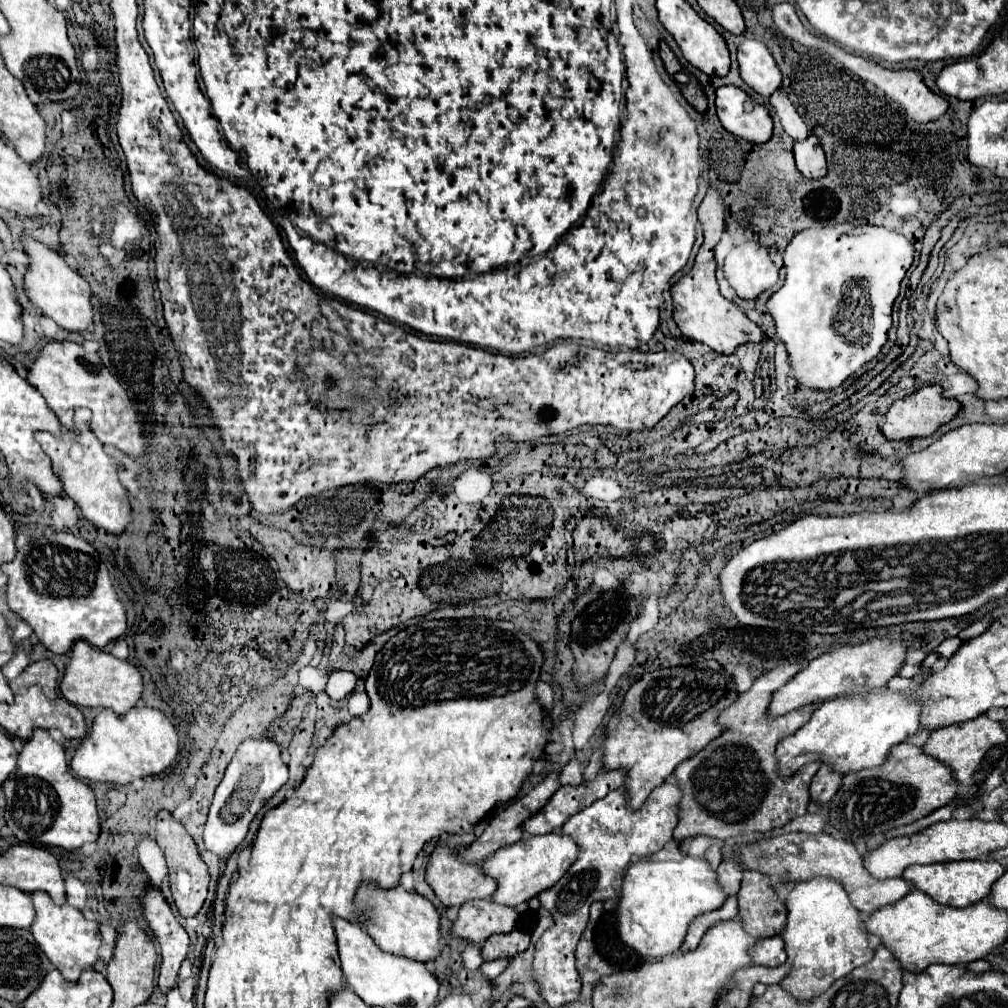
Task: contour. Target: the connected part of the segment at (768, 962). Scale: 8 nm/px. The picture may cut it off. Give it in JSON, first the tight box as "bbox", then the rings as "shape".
{"bbox":[751,935,787,967],"shape":[[[779,935],[769,937],[769,939],[761,939],[755,949],[751,949],[751,959],[757,965],[765,965],[765,967],[779,967],[787,961],[787,953],[785,953],[785,943]]]}

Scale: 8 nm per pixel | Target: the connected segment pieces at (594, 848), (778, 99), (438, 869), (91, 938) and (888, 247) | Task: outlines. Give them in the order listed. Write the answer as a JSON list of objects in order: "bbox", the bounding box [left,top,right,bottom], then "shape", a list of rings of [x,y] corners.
[{"bbox":[535,781,681,1007],"shape":[[[665,781],[645,805],[637,811],[629,807],[629,793],[625,787],[611,791],[607,797],[595,801],[587,809],[569,817],[563,825],[563,833],[571,835],[579,845],[579,859],[569,867],[557,885],[539,893],[539,901],[547,907],[555,919],[555,927],[547,929],[535,943],[535,981],[541,985],[543,997],[551,1007],[563,1007],[573,1003],[581,995],[581,977],[575,965],[575,947],[587,927],[589,910],[593,901],[619,899],[619,889],[613,889],[613,881],[619,879],[619,871],[629,865],[631,857],[649,857],[663,849],[673,839],[673,829],[679,821],[679,797],[681,789],[675,781]]]},{"bbox":[769,89,809,141],"shape":[[[777,89],[769,101],[771,101],[773,109],[777,111],[777,115],[781,119],[781,125],[783,125],[787,135],[791,135],[795,141],[801,141],[809,135],[809,129],[807,129],[805,121],[801,119],[801,115],[793,107],[793,103],[787,99],[783,89]]]},{"bbox":[427,847,497,907],"shape":[[[435,847],[427,863],[427,883],[433,887],[435,895],[445,907],[463,905],[469,899],[487,899],[495,893],[497,881],[483,873],[483,867],[477,863],[469,863],[463,857],[455,857],[455,851],[449,847]]]},{"bbox":[31,891,103,983],"shape":[[[37,891],[33,893],[33,905],[37,909],[37,917],[31,925],[33,937],[47,959],[61,971],[61,975],[75,983],[79,973],[87,967],[93,967],[99,961],[99,949],[103,945],[99,923],[95,919],[87,919],[79,909],[71,905],[55,905],[47,893]]]},{"bbox":[767,223,913,387],"shape":[[[841,223],[833,227],[809,227],[799,231],[785,249],[785,285],[771,295],[767,311],[777,325],[777,337],[785,343],[793,375],[807,387],[839,387],[861,365],[871,361],[887,341],[891,307],[899,295],[899,283],[913,263],[913,243],[893,229],[879,225]]]}]

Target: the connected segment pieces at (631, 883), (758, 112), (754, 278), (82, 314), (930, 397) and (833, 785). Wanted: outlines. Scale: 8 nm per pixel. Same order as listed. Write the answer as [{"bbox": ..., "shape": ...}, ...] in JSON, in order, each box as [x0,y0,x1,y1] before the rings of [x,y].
[{"bbox":[619,855,725,957],"shape":[[[685,855],[681,861],[637,861],[623,881],[619,901],[619,935],[643,957],[663,957],[679,951],[691,921],[697,915],[719,909],[725,893],[717,883],[717,873],[705,857]]]},{"bbox":[717,85,773,143],"shape":[[[725,85],[717,89],[717,117],[721,125],[751,143],[765,143],[773,135],[773,121],[769,111],[753,103],[751,97],[735,87],[735,85]]]},{"bbox":[723,241,779,299],"shape":[[[757,241],[737,245],[727,255],[723,271],[729,285],[741,299],[757,299],[779,279],[777,267],[769,259],[769,251]]]},{"bbox":[21,237,93,333],"shape":[[[21,237],[21,241],[25,245],[25,253],[31,259],[29,271],[25,275],[25,291],[29,299],[41,309],[43,315],[51,317],[59,327],[73,333],[91,331],[93,329],[93,291],[89,283],[77,271],[73,271],[57,251],[47,249],[43,243],[31,237]]]},{"bbox":[881,385,959,439],"shape":[[[927,385],[915,391],[913,395],[897,399],[885,413],[885,423],[881,427],[881,433],[887,439],[911,439],[911,437],[927,437],[933,431],[937,431],[943,423],[951,421],[953,415],[959,411],[959,403],[955,399],[945,399],[941,391],[943,389],[939,385]]]},{"bbox":[811,765,843,803],"shape":[[[823,765],[813,781],[811,781],[811,799],[817,801],[817,803],[829,803],[831,797],[837,793],[839,789],[839,783],[843,781],[843,773],[835,773],[835,769],[831,769],[831,765]]]}]

